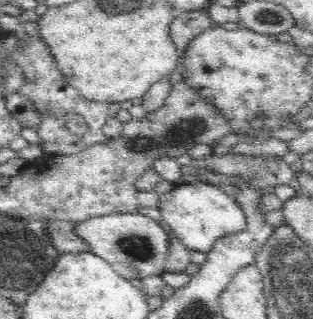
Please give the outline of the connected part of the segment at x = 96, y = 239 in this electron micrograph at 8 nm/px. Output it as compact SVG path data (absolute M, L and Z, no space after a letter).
M113 213L76 223L77 236L84 240L88 248L106 260L123 278L142 279L166 272L166 262L170 253L167 230L156 220L141 213Z

